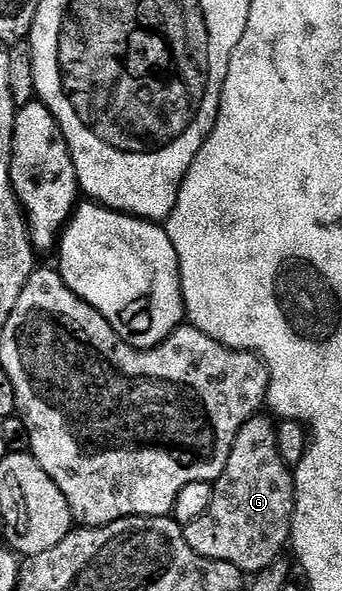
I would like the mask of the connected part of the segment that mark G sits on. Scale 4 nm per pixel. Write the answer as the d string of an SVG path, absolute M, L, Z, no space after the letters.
M257 414L249 418L242 430L238 430L230 458L226 458L226 470L222 470L220 477L212 484L212 489L214 502L210 502L210 510L206 510L202 518L183 525L184 537L186 542L190 542L190 550L202 554L202 558L230 562L230 566L238 566L245 574L266 570L281 559L283 552L280 551L286 548L292 534L296 477L290 465L278 454L276 424L273 421L268 421L264 414Z

